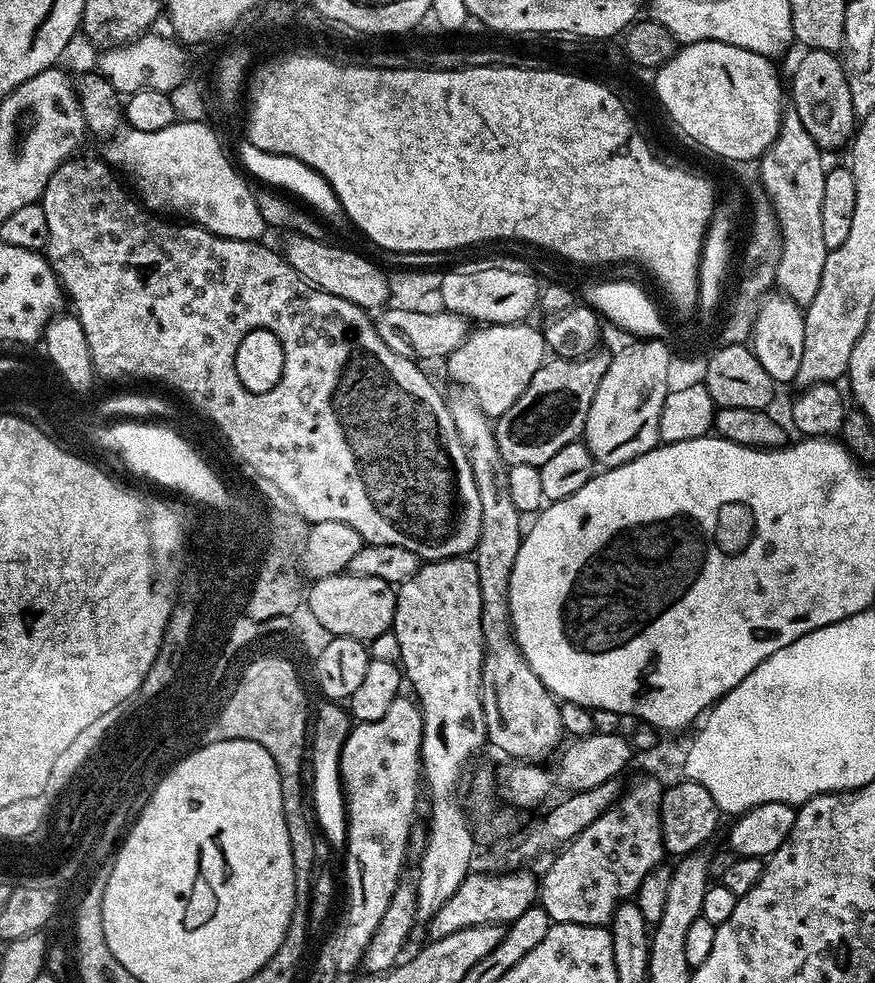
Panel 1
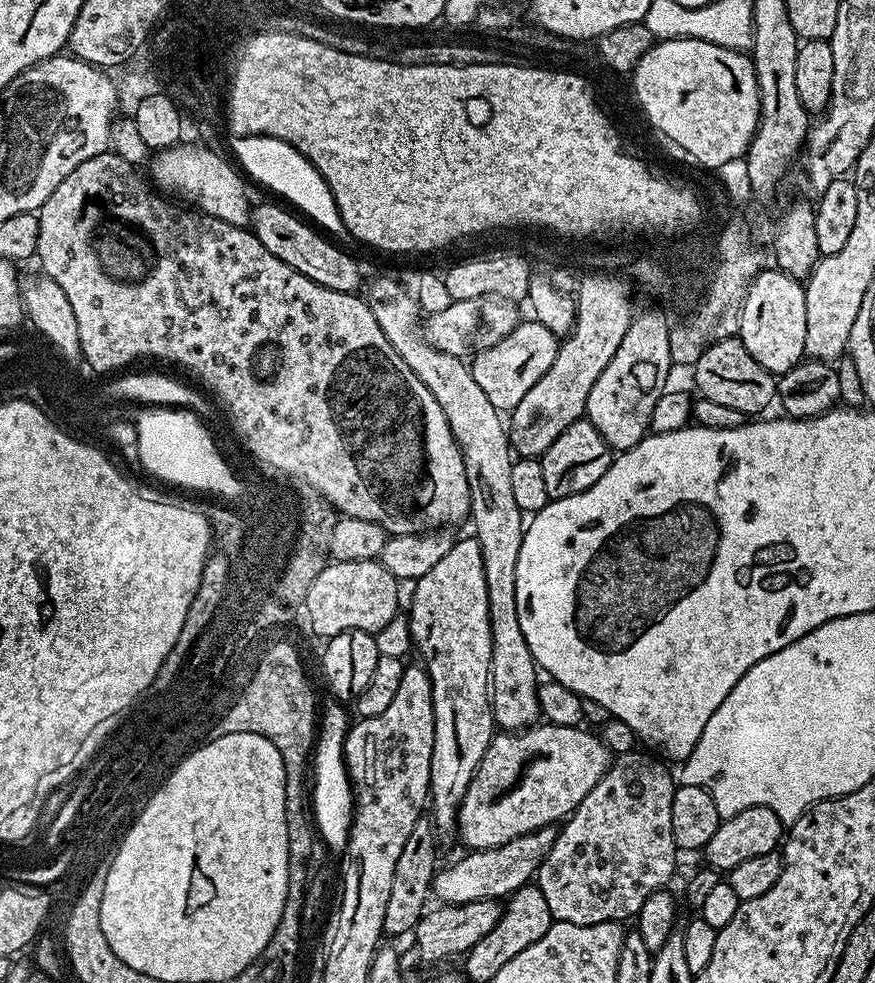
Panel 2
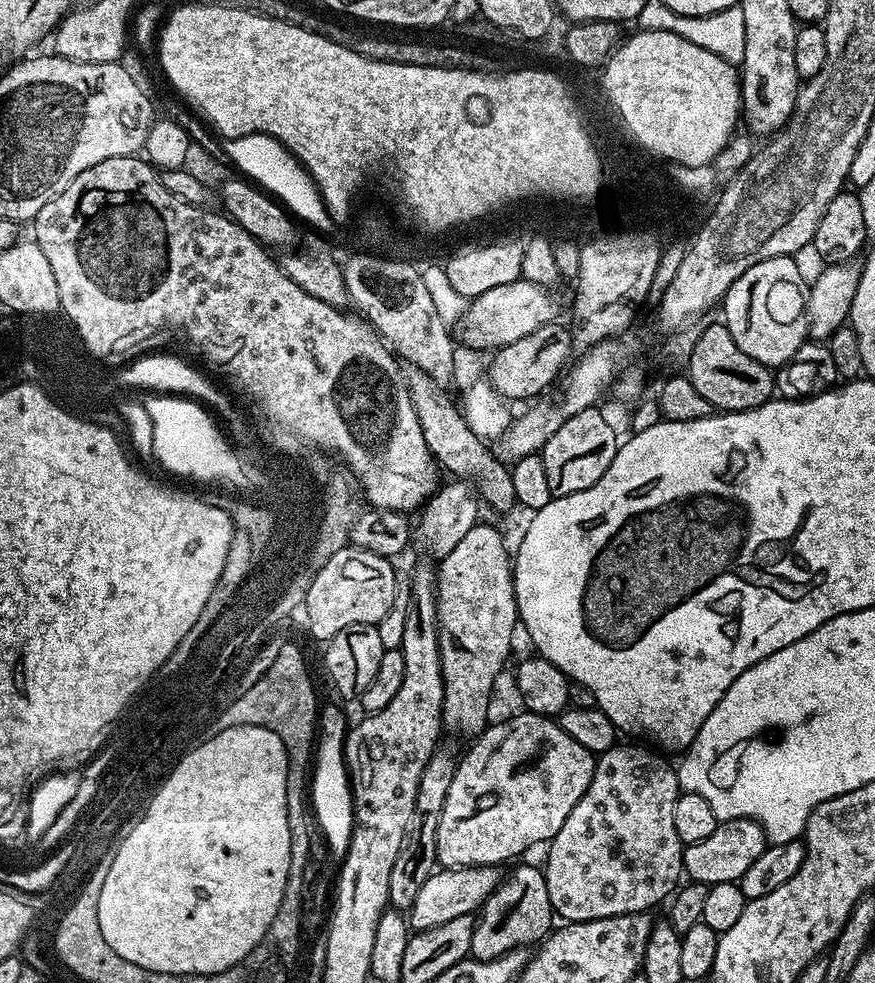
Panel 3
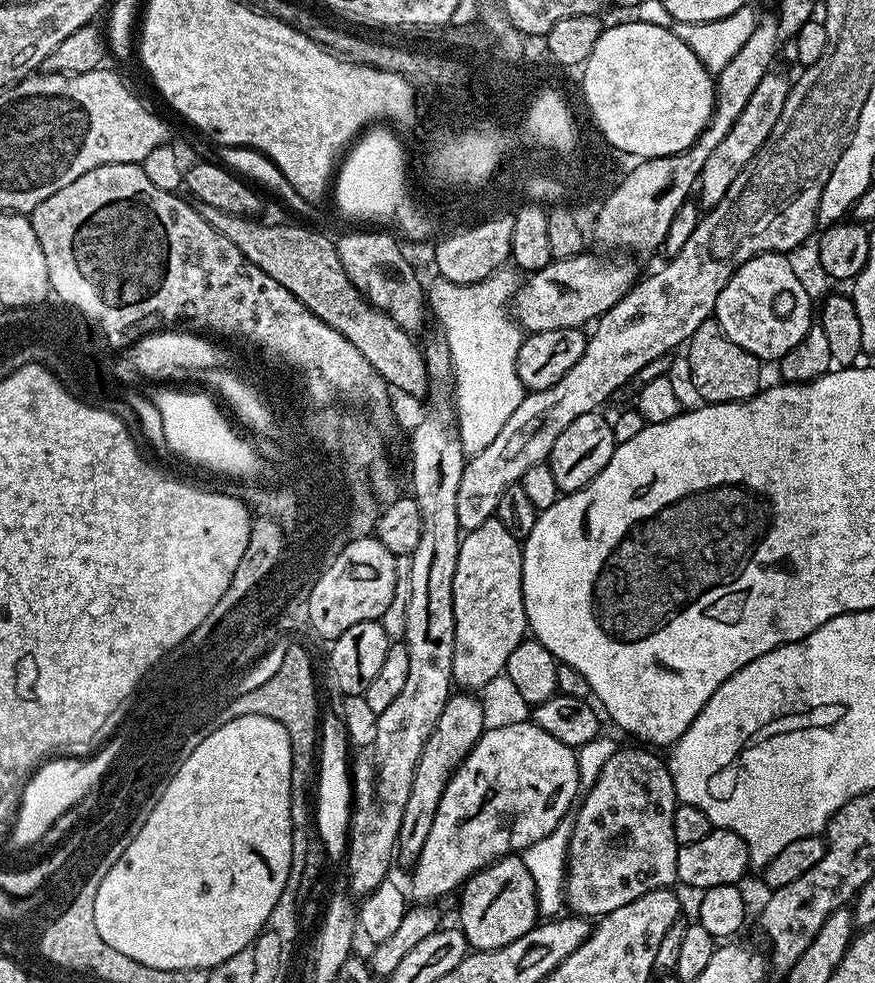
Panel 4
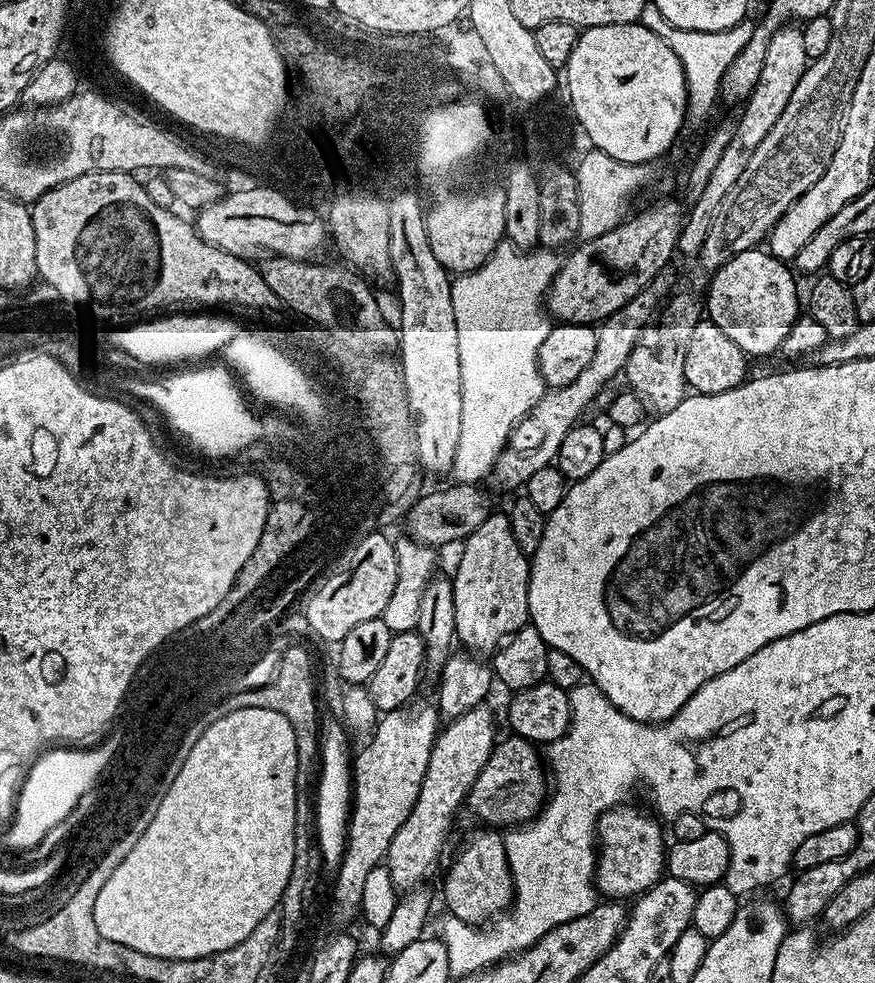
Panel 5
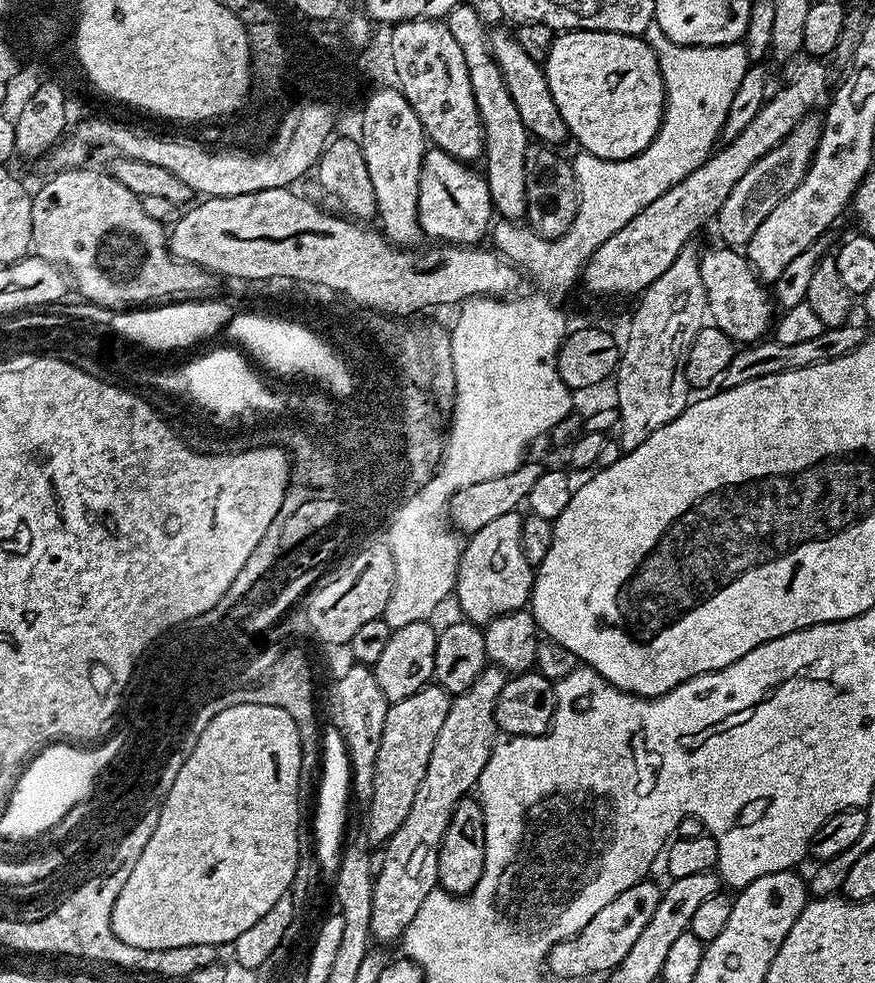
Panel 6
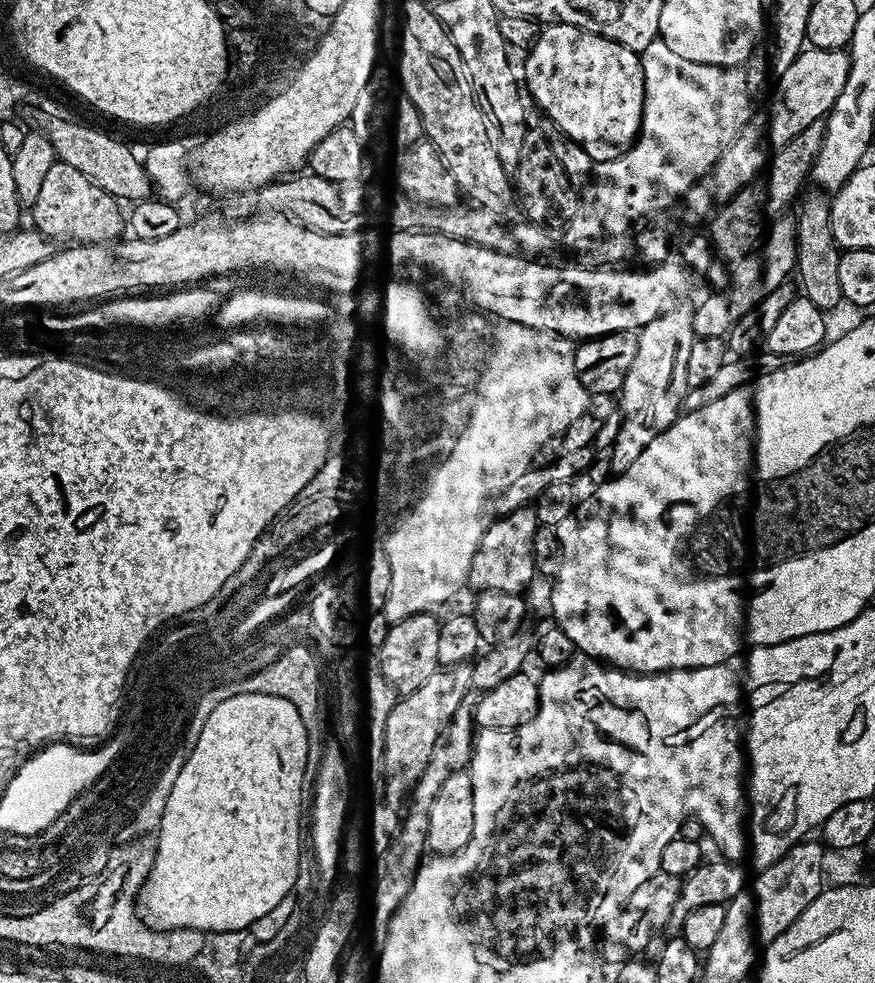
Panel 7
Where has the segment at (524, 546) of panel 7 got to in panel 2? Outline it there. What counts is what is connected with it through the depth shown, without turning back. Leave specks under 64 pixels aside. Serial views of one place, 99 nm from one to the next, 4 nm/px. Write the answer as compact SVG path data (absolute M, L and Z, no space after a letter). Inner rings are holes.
M475 538L468 540L457 539L442 558L442 562L438 562L438 566L434 566L434 570L430 570L421 580L415 581L412 592L412 605L406 609L408 618L408 626L412 635L412 643L415 651L420 651L419 659L422 661L424 669L428 671L428 677L432 683L432 697L434 698L434 754L430 762L430 816L434 821L435 827L441 833L452 832L456 826L456 815L460 812L460 804L464 801L466 790L470 786L470 782L476 773L478 762L482 762L482 754L486 754L486 750L490 746L494 735L494 721L492 718L492 697L490 695L490 658L492 657L492 635L490 634L490 614L488 613L488 598L486 592L486 574L482 564L482 550L480 543Z

